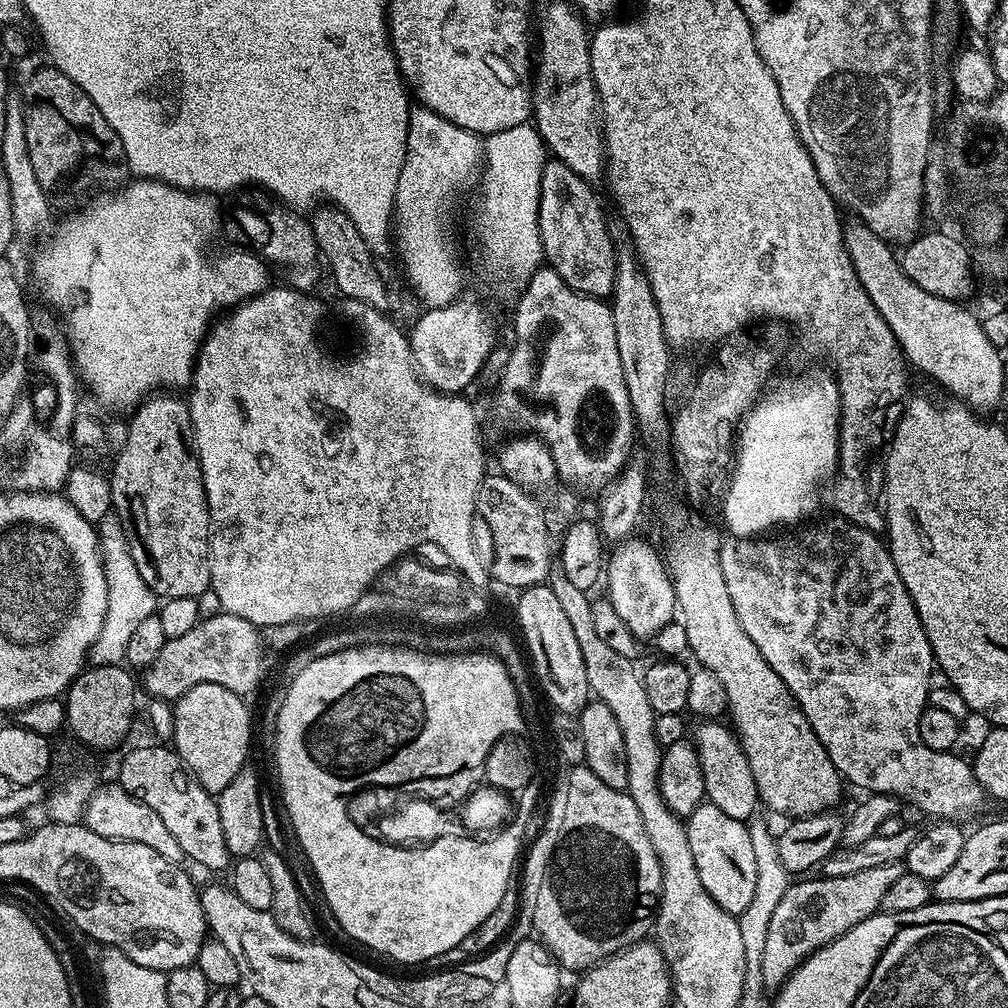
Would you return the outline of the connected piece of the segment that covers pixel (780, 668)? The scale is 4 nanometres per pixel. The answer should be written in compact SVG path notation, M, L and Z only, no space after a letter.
M835 518L825 524L812 524L788 530L785 536L780 534L761 534L755 538L728 538L720 545L720 561L722 562L722 578L726 578L726 590L730 593L730 603L734 606L734 614L738 614L738 622L742 622L742 630L750 634L750 642L758 646L758 654L766 658L770 670L782 678L784 685L792 692L796 704L802 714L810 722L818 742L830 754L830 762L839 770L841 777L848 780L856 788L878 796L895 796L901 801L913 800L928 818L939 818L953 822L965 822L976 816L984 808L986 793L978 778L972 773L972 765L967 759L956 756L955 751L939 752L930 750L920 737L920 715L929 707L928 691L932 688L932 672L934 661L932 647L926 638L926 630L916 613L914 602L894 566L892 556L888 553L888 545L877 533L861 530L850 520Z

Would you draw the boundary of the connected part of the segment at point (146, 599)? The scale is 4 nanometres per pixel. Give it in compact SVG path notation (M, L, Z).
M116 511L107 512L98 521L98 539L100 541L100 553L104 556L108 605L106 606L104 625L94 642L94 646L88 652L88 660L93 665L123 665L125 663L124 647L126 642L130 642L130 634L134 634L134 630L137 628L138 622L142 622L142 618L157 615L158 597L155 592L150 590L150 586L146 586L142 574L138 574L138 566L134 566L134 558L124 540L122 522Z

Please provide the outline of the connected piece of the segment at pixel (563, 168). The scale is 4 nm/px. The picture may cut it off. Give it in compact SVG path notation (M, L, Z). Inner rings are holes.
M555 158L545 160L538 202L538 230L547 267L555 270L566 286L587 296L608 298L616 277L618 250L612 246L608 222L592 188L595 187L589 181L574 174L574 170L562 161Z

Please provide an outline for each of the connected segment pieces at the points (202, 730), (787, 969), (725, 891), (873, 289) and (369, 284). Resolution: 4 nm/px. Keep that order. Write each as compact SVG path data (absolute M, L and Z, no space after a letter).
M199 684L194 686L190 690L186 690L186 694L182 694L179 700L174 704L174 716L173 716L173 732L170 737L171 743L174 745L174 750L180 755L180 761L183 762L184 767L196 777L199 784L206 789L207 792L218 794L222 790L226 790L226 786L230 786L230 782L234 779L234 774L238 774L238 770L242 770L246 766L244 760L248 756L248 747L252 744L252 716L248 713L245 697L236 696L230 690L226 690L222 686L217 684Z
M903 863L883 864L842 878L821 875L820 880L800 878L797 884L796 881L789 883L786 894L782 894L782 902L778 902L774 910L774 918L770 918L766 950L762 950L760 969L765 989L779 990L806 957L858 926L858 922L881 911L880 903L886 898L886 890L890 890L905 871Z
M703 803L686 817L690 854L694 854L694 866L706 894L722 906L722 910L739 918L742 910L750 906L754 898L754 886L758 886L758 862L754 858L754 846L750 843L748 824L738 818L730 818L718 810L718 806Z
M849 219L844 227L844 245L850 254L858 282L870 294L870 302L882 314L886 326L894 334L904 353L905 361L932 380L937 380L948 391L949 397L980 414L988 414L1000 404L1004 396L1002 352L986 338L981 317L975 316L963 303L926 294L922 286L910 282L900 268L900 261L892 256L893 245L882 239L861 220Z
M323 206L315 209L316 217L311 217L310 223L314 230L316 244L320 247L320 255L332 267L332 276L336 279L336 288L348 300L361 300L372 308L387 309L388 292L384 289L384 280L376 269L377 257L373 256L368 244L358 234L354 222L341 208Z

